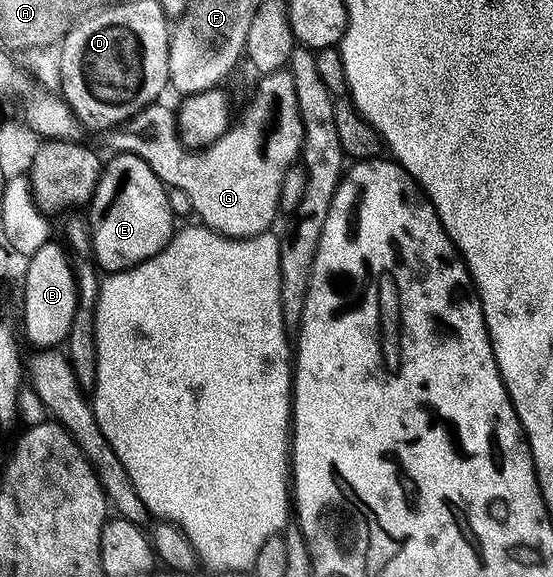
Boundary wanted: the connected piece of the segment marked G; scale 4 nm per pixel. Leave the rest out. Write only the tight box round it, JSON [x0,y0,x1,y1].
[108,68,303,237]

